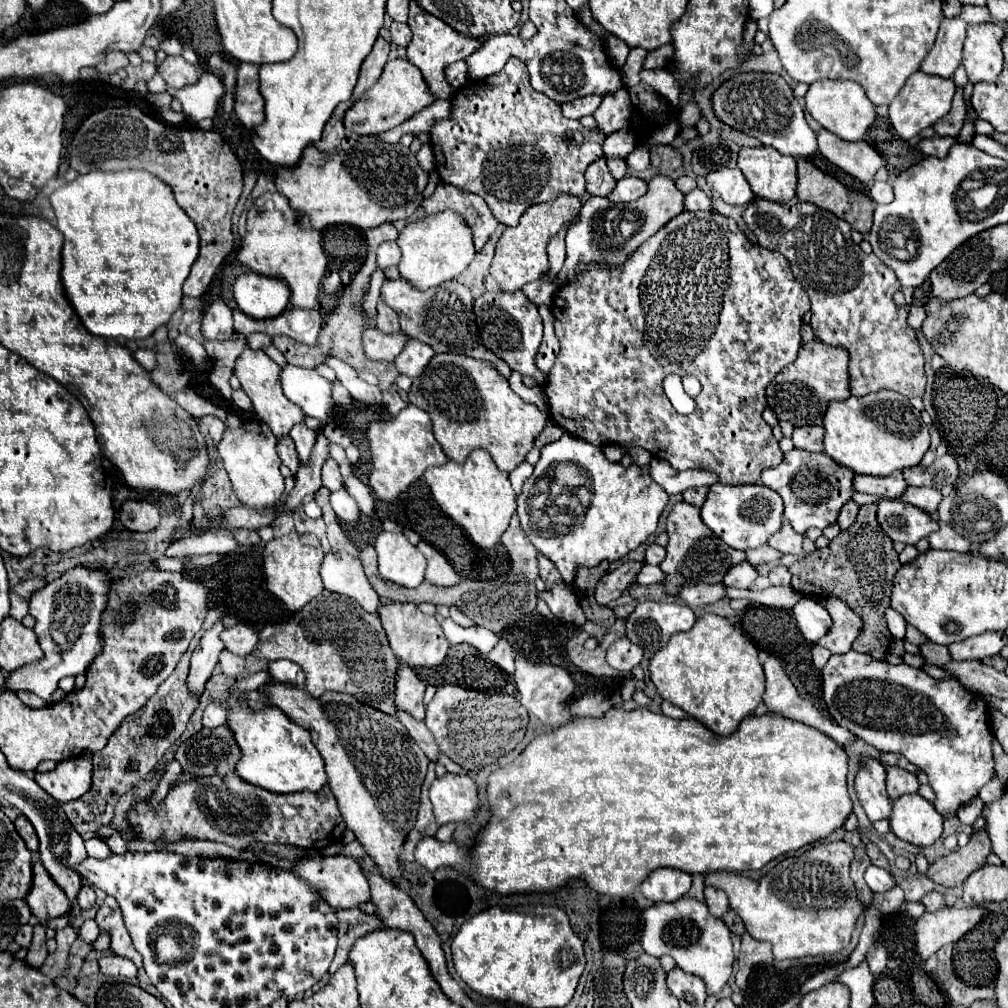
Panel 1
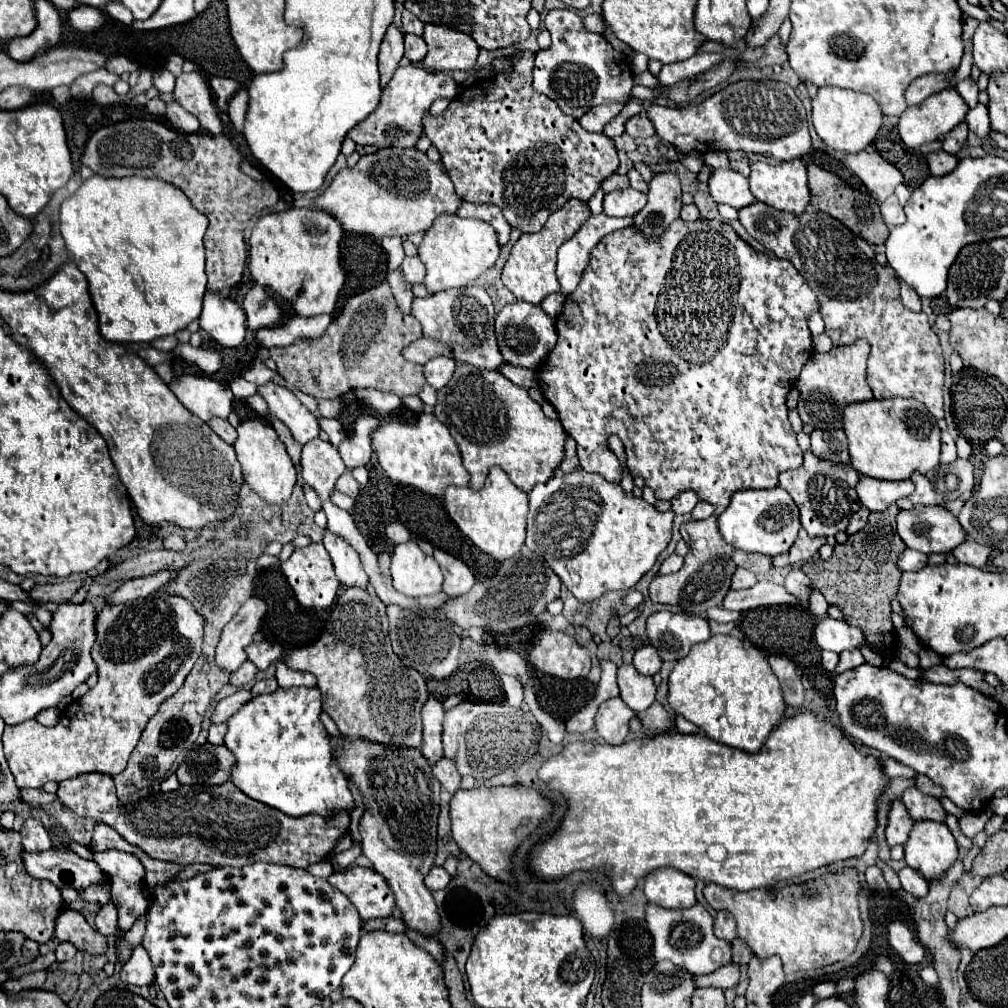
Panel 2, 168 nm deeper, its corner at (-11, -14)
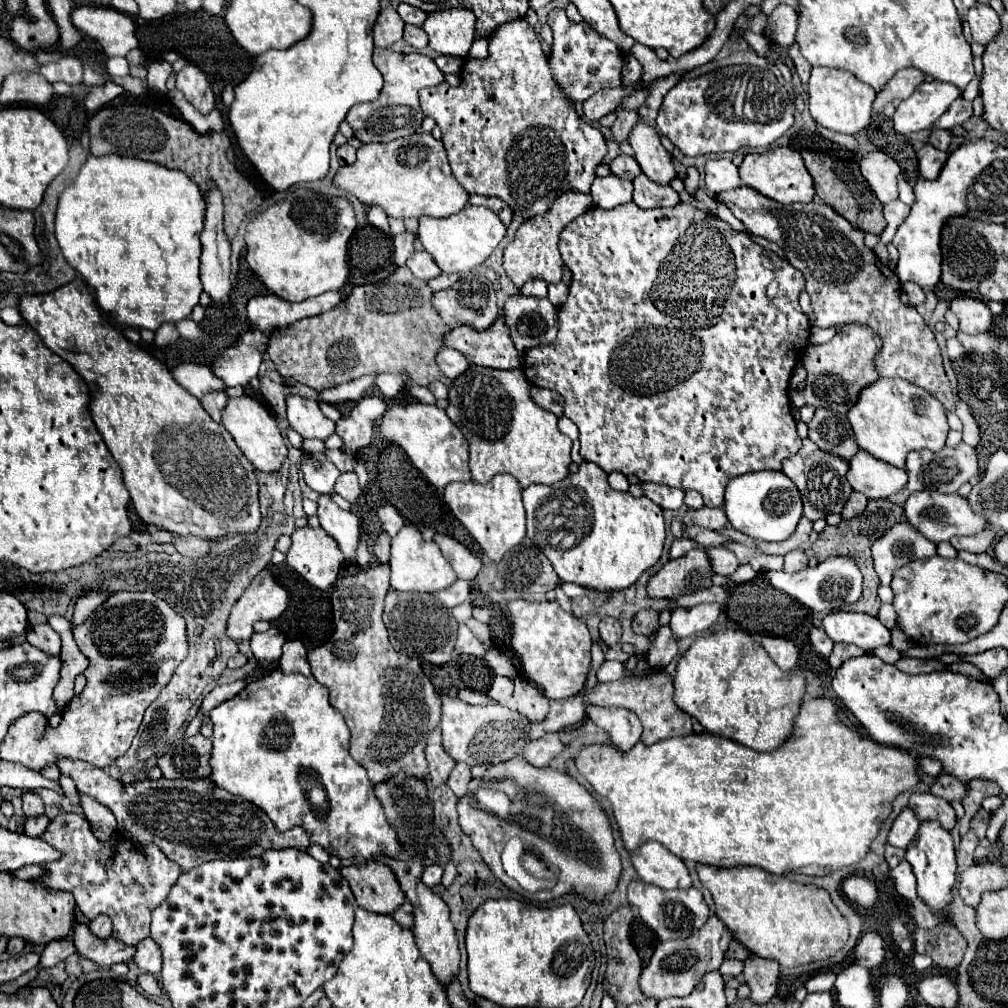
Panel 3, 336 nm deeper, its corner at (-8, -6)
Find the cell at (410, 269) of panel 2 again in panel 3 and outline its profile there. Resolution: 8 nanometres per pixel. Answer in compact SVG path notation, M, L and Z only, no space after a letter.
M420 250L416 254L412 254L412 258L408 258L406 266L412 270L412 274L420 280L430 280L430 278L436 278L442 274L442 270L436 266L434 258L426 252L426 250Z

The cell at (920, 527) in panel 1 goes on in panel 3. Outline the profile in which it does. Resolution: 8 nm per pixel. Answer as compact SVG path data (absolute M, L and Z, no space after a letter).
M922 490L922 492L912 494L912 498L908 498L904 506L904 518L932 542L950 540L952 536L972 536L984 530L988 524L984 522L982 514L972 512L968 498L960 494L940 494L934 490Z

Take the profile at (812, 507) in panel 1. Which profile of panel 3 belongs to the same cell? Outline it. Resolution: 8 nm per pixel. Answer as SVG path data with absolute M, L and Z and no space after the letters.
M808 438L802 442L802 448L798 450L798 454L794 454L782 462L782 472L798 486L798 490L802 494L802 504L804 504L804 516L810 518L812 522L818 518L826 518L832 512L842 510L842 506L846 504L846 500L852 494L852 486L846 480L848 468L850 468L848 460L820 450Z

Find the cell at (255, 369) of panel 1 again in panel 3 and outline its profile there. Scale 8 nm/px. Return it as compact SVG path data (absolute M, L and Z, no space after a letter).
M290 396L286 404L288 404L288 422L302 438L326 440L328 436L334 434L334 422L322 414L316 400Z

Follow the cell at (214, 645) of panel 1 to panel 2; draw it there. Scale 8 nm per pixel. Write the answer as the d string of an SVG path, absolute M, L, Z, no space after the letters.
M251 598L239 608L233 620L223 628L215 652L215 662L221 670L227 670L231 674L241 666L243 660L247 660L245 646L259 630L265 614L267 614L267 604L259 598Z

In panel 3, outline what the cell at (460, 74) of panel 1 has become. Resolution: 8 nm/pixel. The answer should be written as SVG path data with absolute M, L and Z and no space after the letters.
M392 48L374 50L372 62L384 76L384 88L374 102L356 104L346 114L346 122L350 124L354 138L358 138L362 144L370 144L390 142L418 132L418 90L422 90L424 86L436 86L444 82L444 74L438 70L432 58L416 52L400 54Z

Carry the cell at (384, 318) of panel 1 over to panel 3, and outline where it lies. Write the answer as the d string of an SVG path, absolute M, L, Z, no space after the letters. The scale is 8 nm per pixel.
M406 230L406 232L398 234L398 236L394 236L394 248L396 248L394 262L396 262L396 266L404 266L404 262L416 252L416 248L414 248L416 236L418 234L412 232L412 230Z

